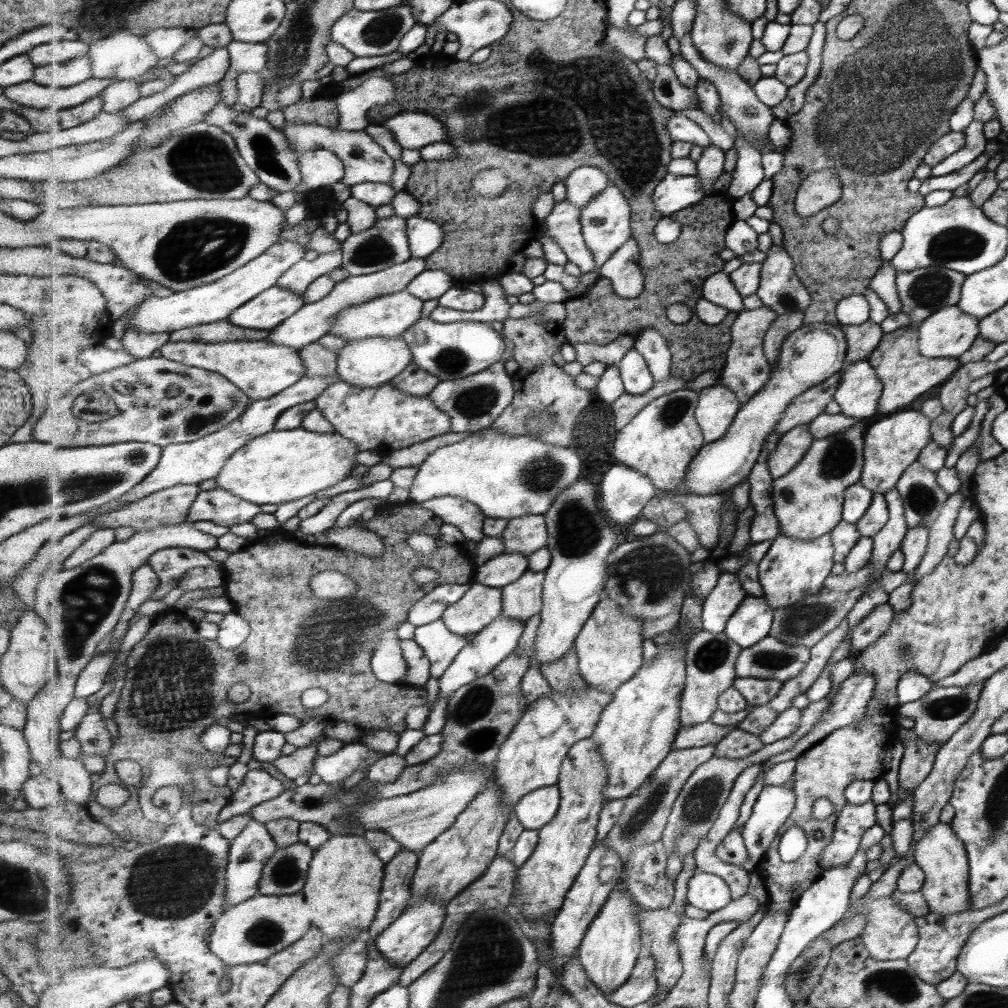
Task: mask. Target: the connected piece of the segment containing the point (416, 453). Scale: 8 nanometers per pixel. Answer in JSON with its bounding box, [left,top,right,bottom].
[382,432,473,470]

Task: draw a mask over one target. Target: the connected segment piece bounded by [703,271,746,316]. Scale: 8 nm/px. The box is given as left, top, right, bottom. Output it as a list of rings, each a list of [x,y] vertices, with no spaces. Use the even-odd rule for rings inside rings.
[[[725,271],[716,272],[703,284],[703,297],[717,306],[723,306],[732,316],[746,308],[740,290],[733,284],[730,274]]]

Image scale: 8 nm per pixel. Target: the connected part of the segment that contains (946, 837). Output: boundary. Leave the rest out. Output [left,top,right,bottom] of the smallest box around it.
[913,823,970,915]

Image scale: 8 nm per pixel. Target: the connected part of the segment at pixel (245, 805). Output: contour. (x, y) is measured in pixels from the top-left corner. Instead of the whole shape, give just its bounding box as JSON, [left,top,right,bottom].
[218,769,287,824]

